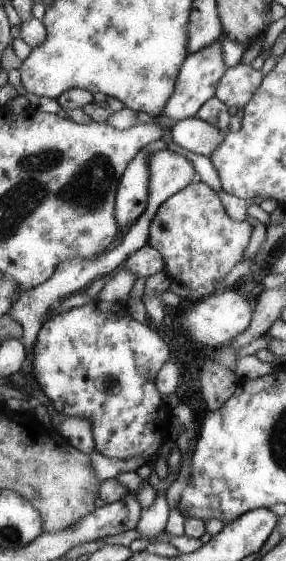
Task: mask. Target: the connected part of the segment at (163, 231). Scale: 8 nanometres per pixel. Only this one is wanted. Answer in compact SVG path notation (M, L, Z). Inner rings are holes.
M189 182L159 204L149 220L146 243L161 254L163 271L171 277L171 281L191 289L189 295L183 298L185 304L221 290L215 282L241 261L250 229L247 220L232 221L225 214L218 194L207 184Z

